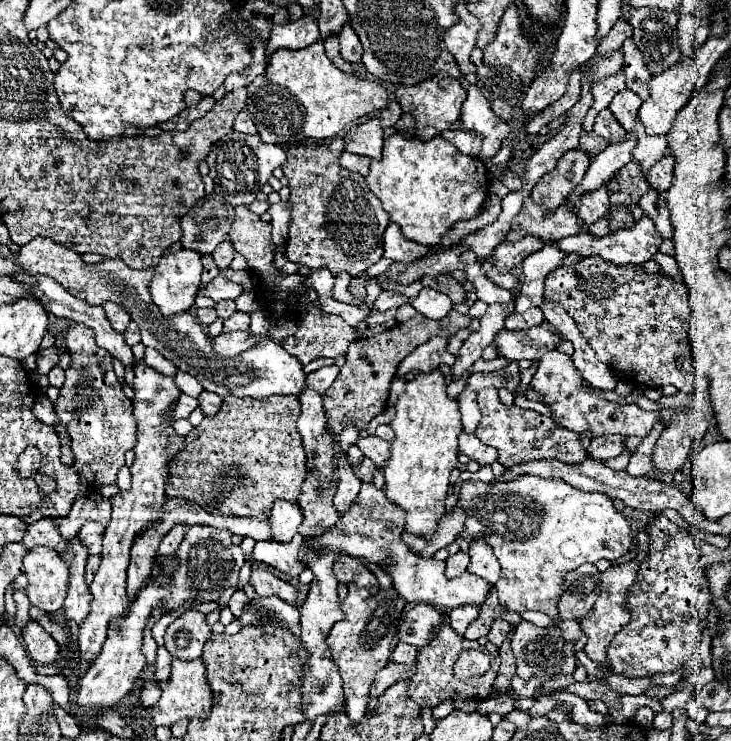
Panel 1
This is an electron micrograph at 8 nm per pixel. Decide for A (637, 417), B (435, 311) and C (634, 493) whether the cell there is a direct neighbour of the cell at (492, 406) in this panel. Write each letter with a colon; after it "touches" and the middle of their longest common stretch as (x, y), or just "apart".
A: touches (563, 428)
B: apart
C: touches (549, 458)

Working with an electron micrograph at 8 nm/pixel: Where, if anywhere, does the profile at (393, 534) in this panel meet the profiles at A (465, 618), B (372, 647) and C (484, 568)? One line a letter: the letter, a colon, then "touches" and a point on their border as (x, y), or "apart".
A: touches (462, 605)
B: touches (400, 595)
C: touches (477, 575)

